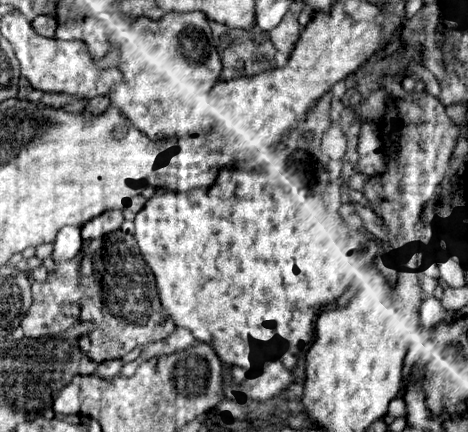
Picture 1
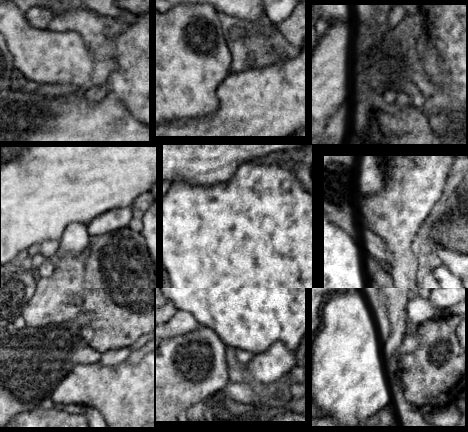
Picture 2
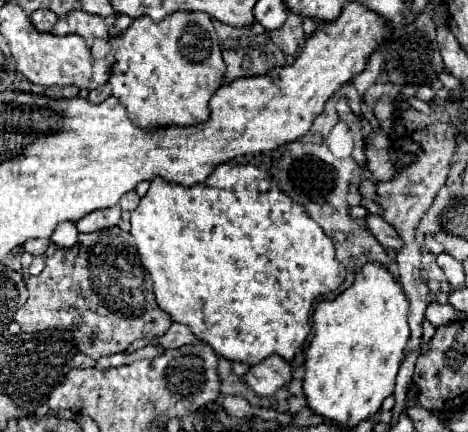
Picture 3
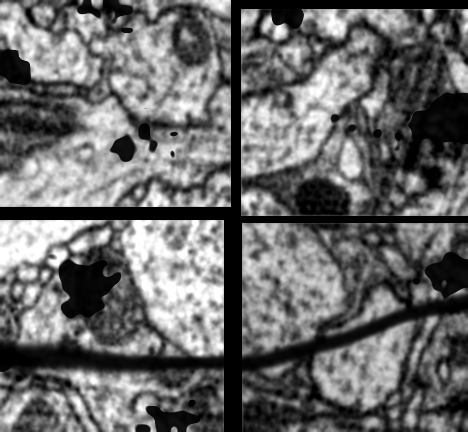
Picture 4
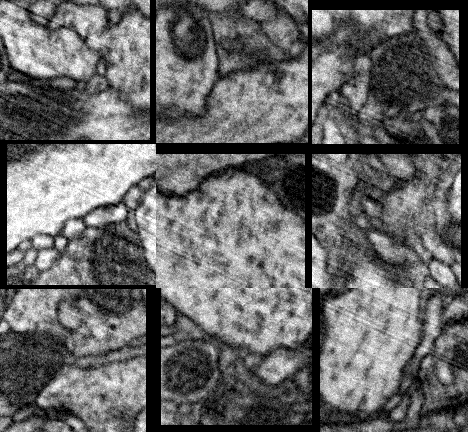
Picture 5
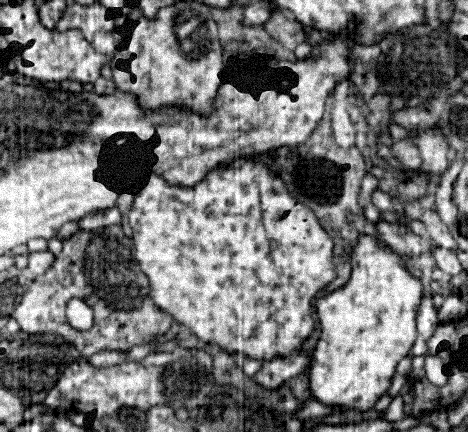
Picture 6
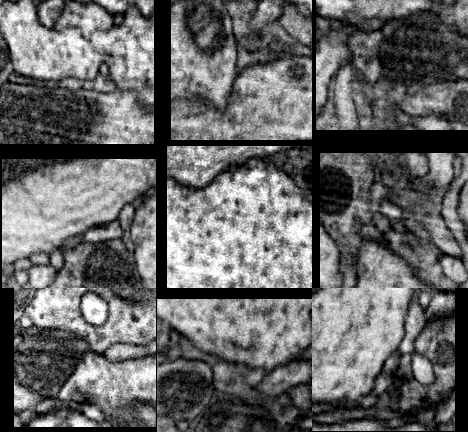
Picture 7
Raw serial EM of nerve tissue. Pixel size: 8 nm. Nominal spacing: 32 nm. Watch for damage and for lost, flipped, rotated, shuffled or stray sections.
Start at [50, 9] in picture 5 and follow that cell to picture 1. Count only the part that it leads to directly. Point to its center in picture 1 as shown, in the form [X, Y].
[45, 26]

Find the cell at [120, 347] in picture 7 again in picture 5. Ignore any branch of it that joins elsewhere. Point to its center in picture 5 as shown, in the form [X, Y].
[13, 366]

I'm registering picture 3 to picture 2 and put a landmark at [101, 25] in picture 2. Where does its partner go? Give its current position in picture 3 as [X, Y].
[101, 30]

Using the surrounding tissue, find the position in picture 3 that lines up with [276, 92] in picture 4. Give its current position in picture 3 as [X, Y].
[268, 73]

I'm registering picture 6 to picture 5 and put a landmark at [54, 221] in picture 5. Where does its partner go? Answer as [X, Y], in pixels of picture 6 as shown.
[48, 225]

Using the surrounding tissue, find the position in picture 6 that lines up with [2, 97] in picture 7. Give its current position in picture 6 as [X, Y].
[4, 98]

